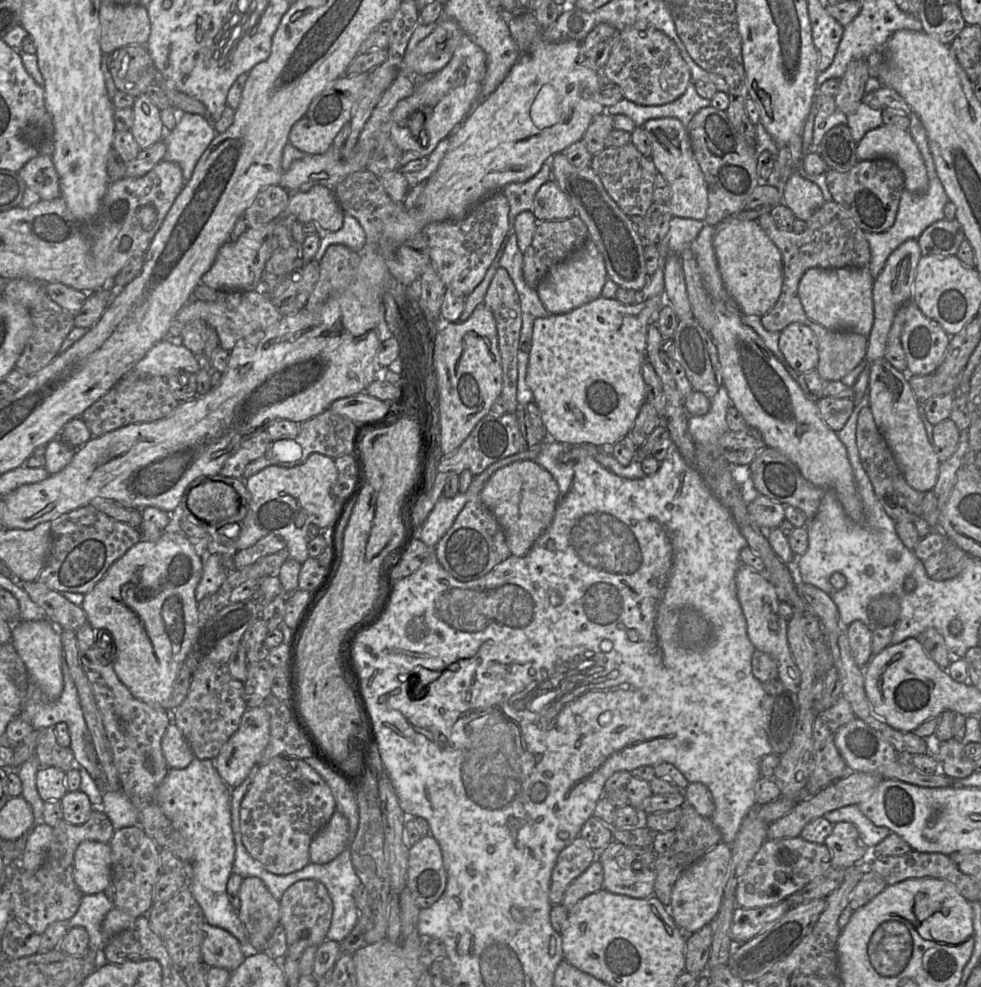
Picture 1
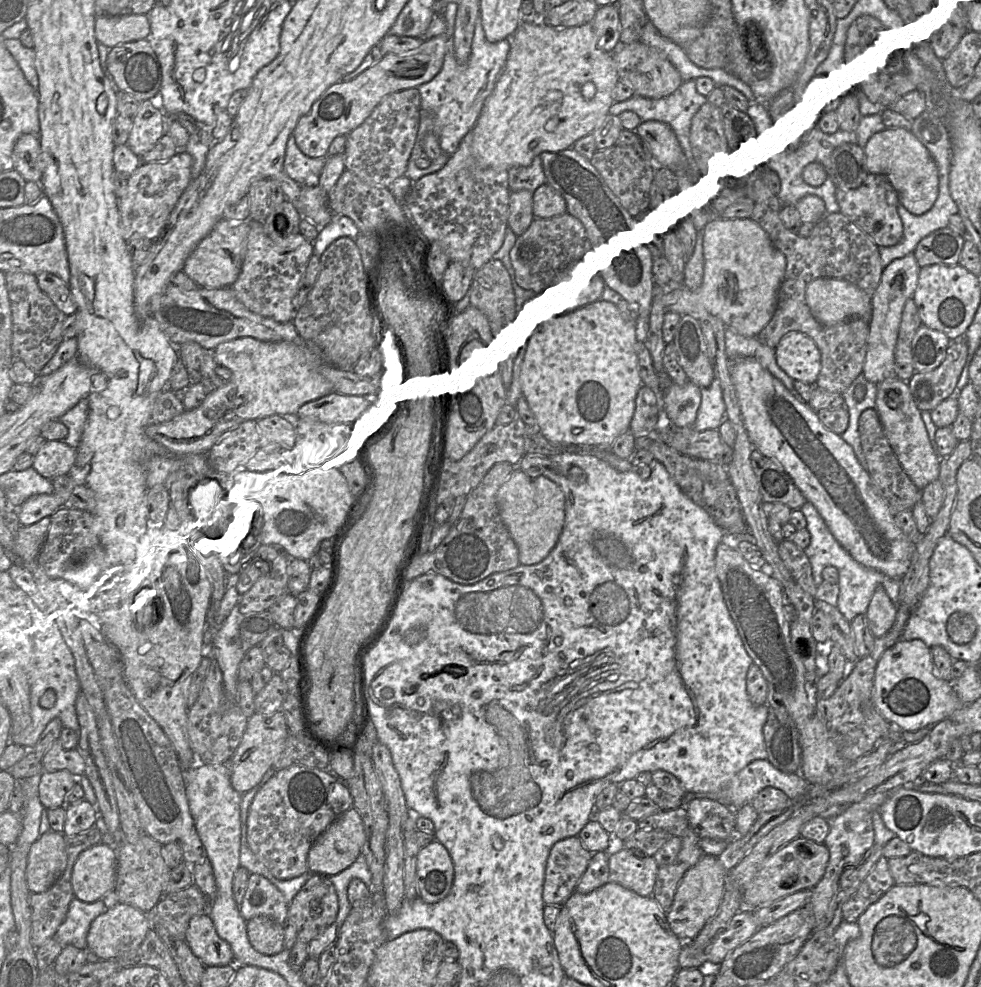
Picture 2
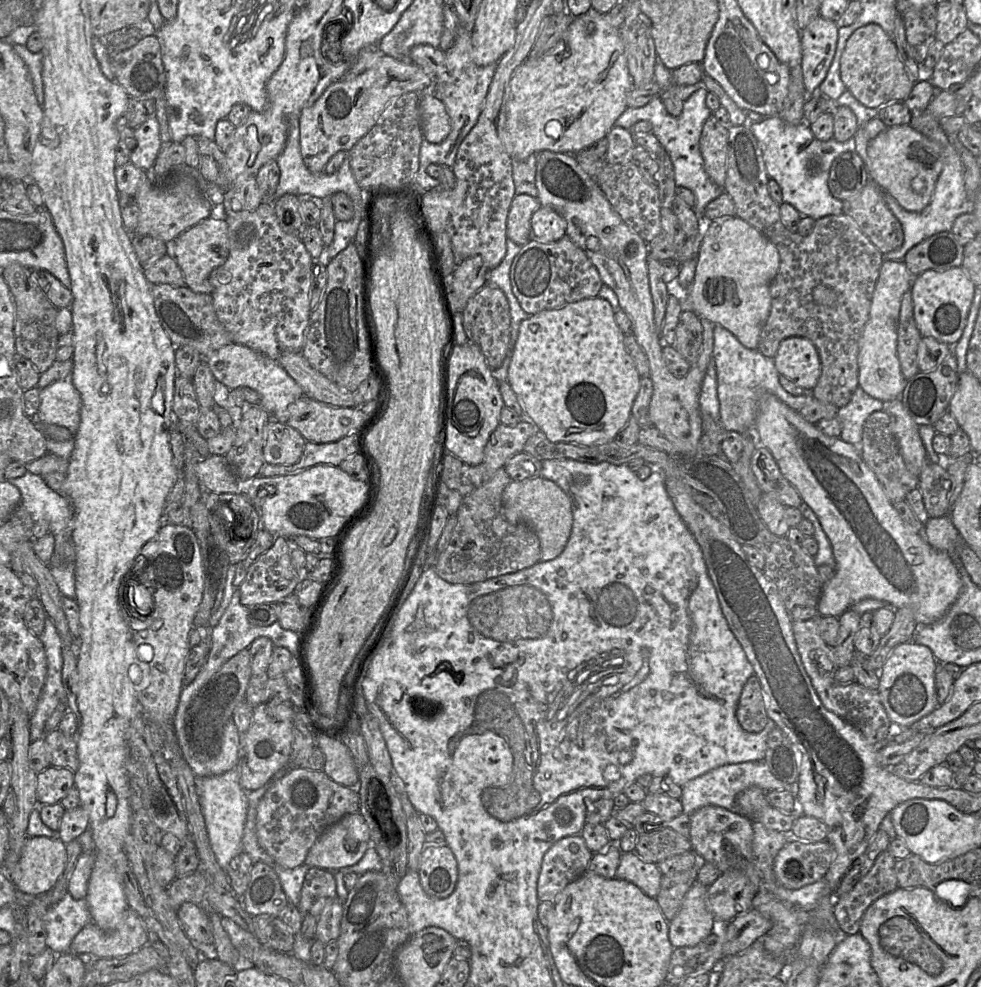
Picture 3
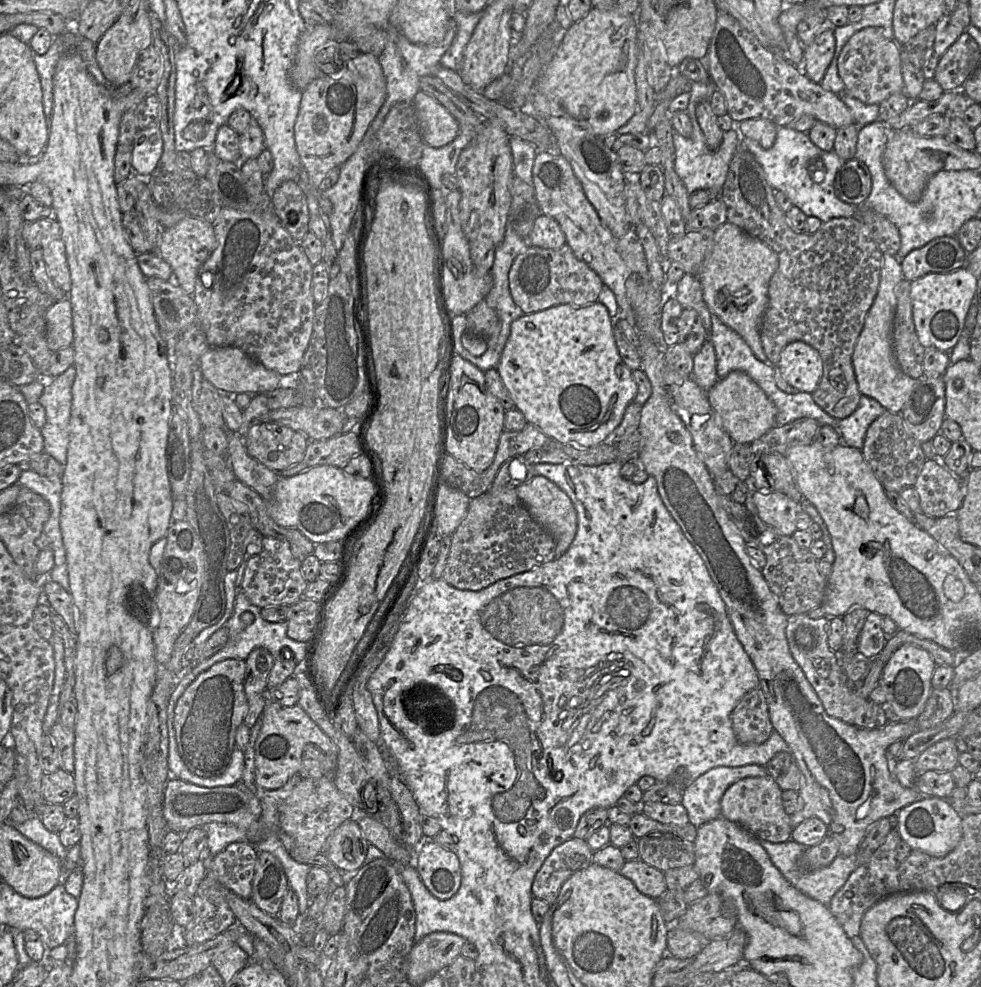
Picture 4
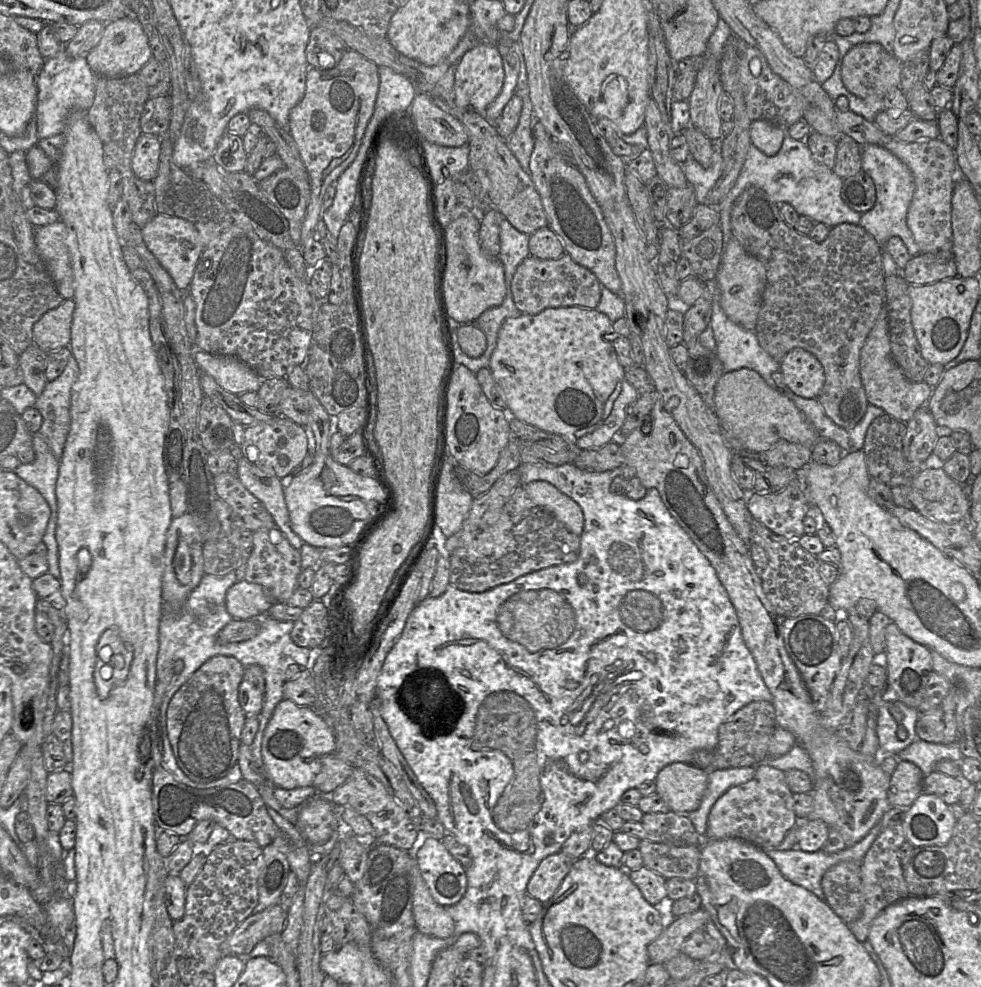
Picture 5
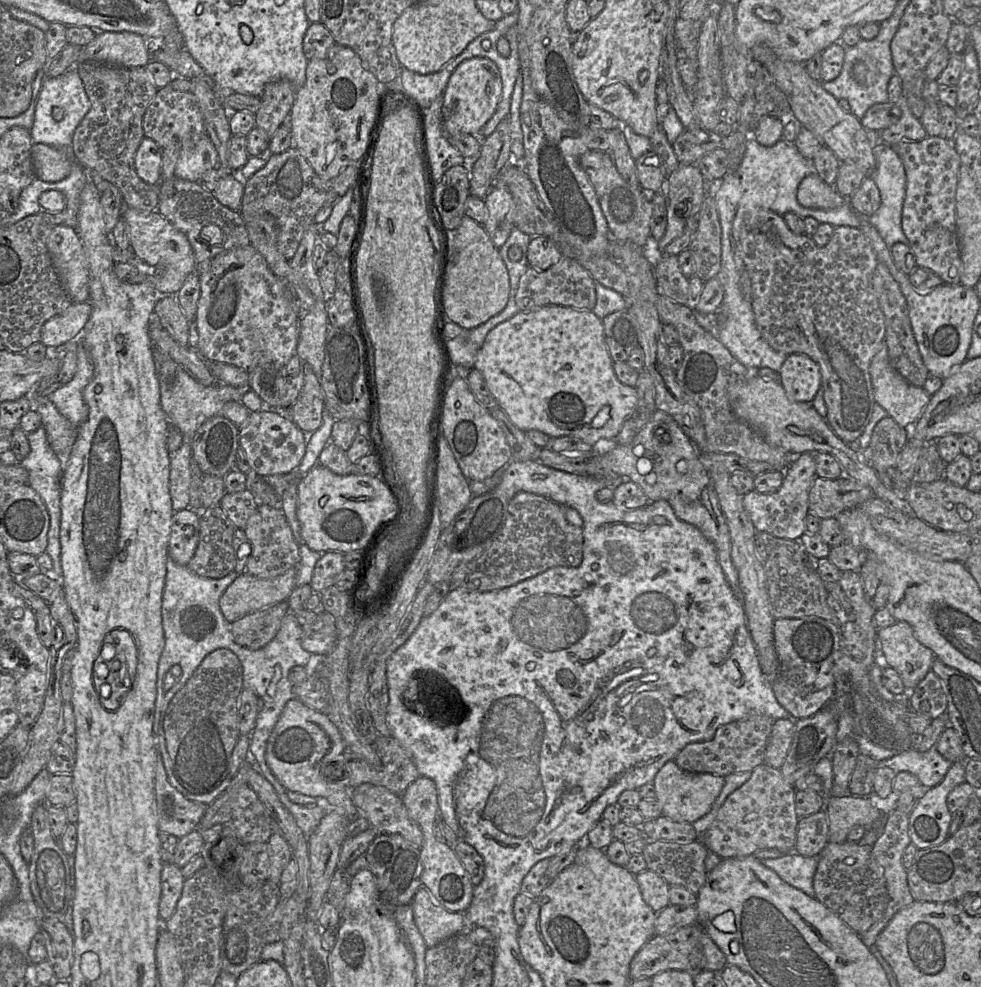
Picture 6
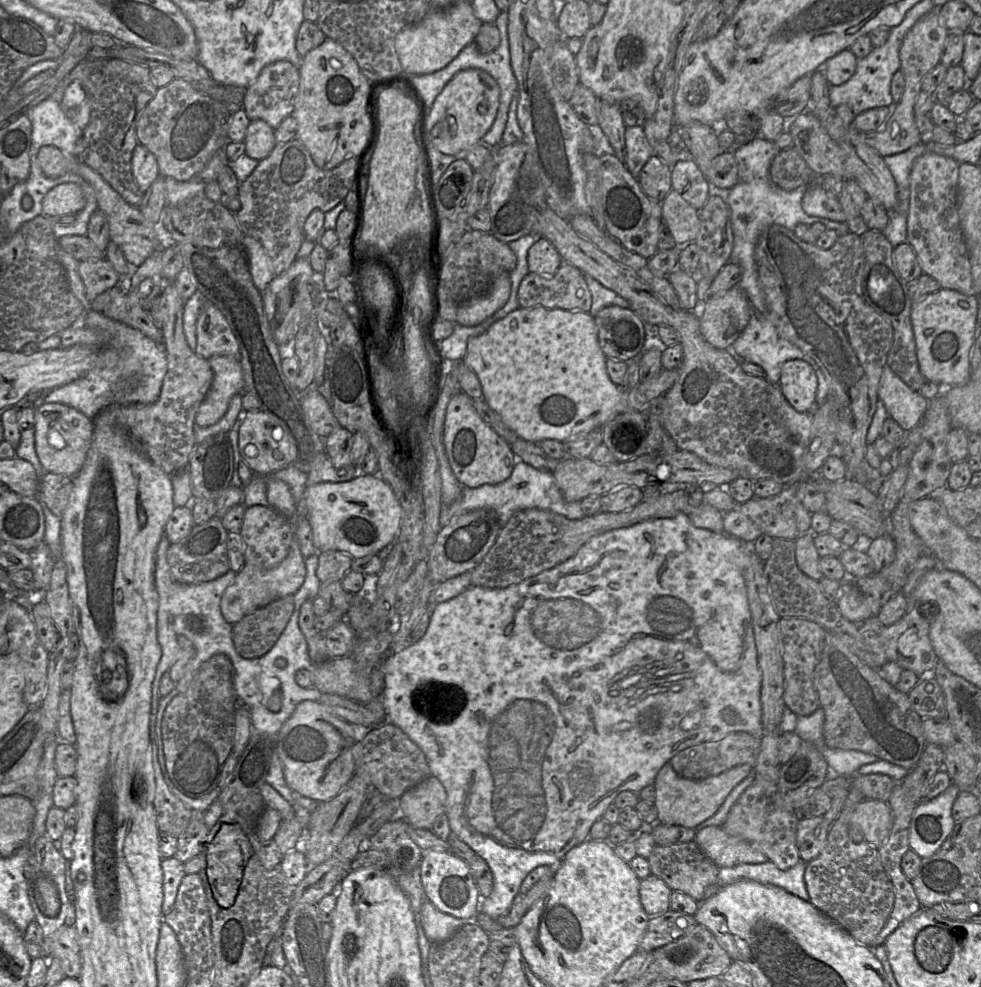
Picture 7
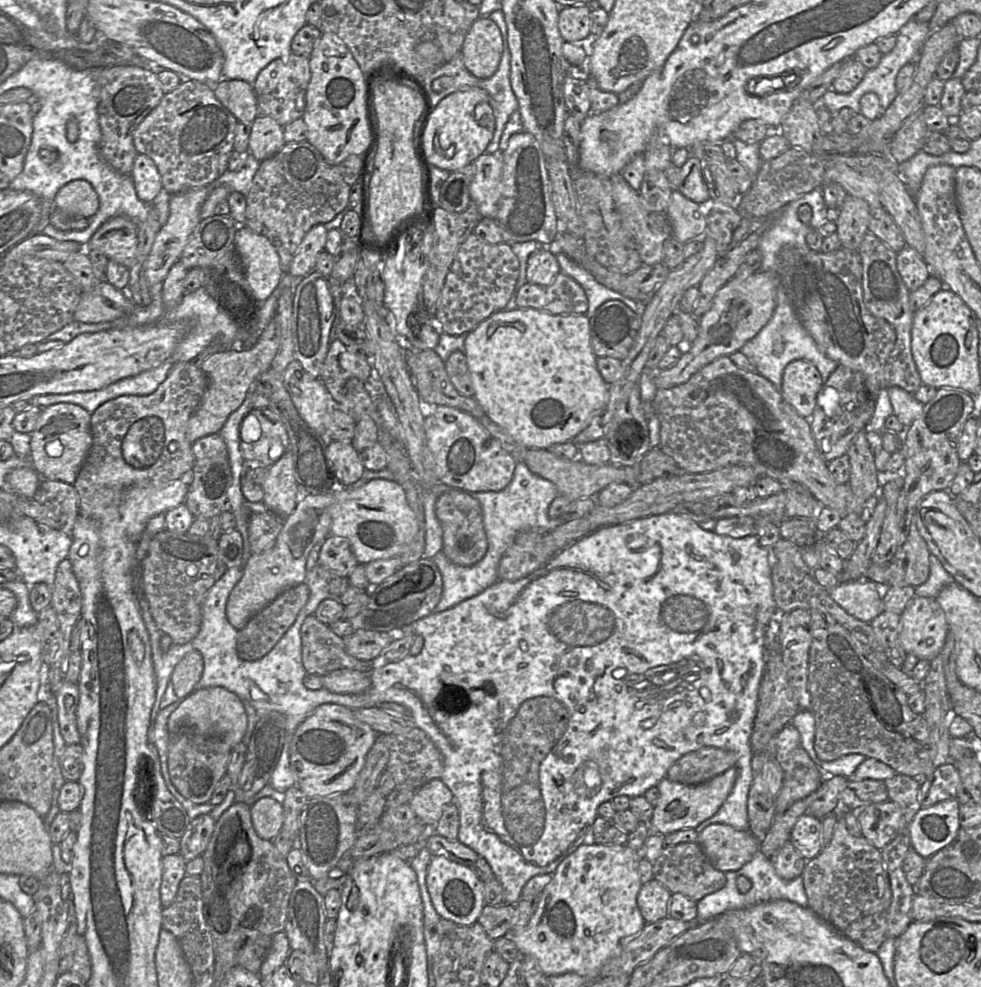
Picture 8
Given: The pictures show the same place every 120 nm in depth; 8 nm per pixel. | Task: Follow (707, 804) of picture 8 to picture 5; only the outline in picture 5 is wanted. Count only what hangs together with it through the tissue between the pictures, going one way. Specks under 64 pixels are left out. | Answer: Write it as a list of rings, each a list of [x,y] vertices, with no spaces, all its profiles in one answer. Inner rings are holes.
[[[671,763],[657,774],[655,779],[656,793],[664,799],[671,811],[688,814],[699,807],[708,786],[709,772],[690,763]]]

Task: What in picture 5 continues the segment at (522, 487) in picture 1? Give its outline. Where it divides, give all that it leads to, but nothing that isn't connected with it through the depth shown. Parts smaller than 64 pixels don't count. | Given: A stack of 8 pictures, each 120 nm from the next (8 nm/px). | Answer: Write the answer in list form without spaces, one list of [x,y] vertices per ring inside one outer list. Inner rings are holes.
[[[532,481],[523,486],[529,498],[546,509],[571,532],[581,536],[584,530],[584,515],[581,507],[570,497],[546,481]]]

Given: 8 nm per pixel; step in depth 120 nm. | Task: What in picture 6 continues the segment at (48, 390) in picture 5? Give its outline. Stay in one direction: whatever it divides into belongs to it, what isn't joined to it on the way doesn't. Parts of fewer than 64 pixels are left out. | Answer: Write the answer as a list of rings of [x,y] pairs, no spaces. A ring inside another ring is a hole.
[[[77,344],[77,368],[73,378],[47,398],[57,410],[78,427],[88,415],[88,406],[83,398],[83,390],[93,378],[94,366],[84,348]]]

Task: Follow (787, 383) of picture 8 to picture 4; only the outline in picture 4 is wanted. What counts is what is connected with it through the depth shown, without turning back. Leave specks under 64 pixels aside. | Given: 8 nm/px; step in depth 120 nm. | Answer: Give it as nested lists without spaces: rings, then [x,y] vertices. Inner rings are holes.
[[[803,341],[787,344],[776,365],[784,380],[799,392],[812,394],[823,375],[823,362],[820,354]]]

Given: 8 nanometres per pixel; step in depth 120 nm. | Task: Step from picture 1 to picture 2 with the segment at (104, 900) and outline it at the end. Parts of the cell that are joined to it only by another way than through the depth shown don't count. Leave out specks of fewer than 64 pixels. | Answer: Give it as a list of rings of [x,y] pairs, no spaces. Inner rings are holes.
[[[73,898],[65,920],[58,927],[54,938],[62,945],[86,949],[87,934],[91,923],[106,910],[102,899],[87,903]]]

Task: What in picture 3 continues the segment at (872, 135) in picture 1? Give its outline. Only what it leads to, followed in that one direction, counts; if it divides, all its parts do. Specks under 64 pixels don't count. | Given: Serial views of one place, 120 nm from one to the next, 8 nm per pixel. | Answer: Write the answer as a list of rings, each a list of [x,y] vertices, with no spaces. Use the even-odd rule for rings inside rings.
[[[909,124],[887,127],[868,145],[870,179],[891,194],[907,211],[921,212],[931,202],[936,182],[944,167],[943,147]]]

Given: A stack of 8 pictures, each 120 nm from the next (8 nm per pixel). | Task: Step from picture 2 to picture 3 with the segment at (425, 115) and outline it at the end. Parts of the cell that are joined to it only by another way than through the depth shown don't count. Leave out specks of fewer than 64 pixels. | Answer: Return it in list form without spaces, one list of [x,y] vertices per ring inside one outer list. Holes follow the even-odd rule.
[[[460,23],[453,44],[445,52],[445,62],[448,80],[434,82],[430,91],[445,105],[450,118],[451,131],[446,139],[438,144],[433,144],[425,138],[423,139],[419,153],[419,169],[412,183],[410,183],[415,191],[426,192],[441,185],[438,179],[427,174],[426,169],[430,164],[454,166],[462,141],[476,125],[482,112],[497,65],[497,62],[492,62],[486,66],[478,66],[474,63],[472,60],[471,31],[461,27]]]

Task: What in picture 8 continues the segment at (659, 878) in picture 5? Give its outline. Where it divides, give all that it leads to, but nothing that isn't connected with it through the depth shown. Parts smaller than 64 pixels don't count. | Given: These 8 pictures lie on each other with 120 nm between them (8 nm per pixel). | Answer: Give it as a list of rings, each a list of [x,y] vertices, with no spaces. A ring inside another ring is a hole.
[[[659,881],[642,884],[637,902],[645,923],[654,923],[669,915],[672,893]]]

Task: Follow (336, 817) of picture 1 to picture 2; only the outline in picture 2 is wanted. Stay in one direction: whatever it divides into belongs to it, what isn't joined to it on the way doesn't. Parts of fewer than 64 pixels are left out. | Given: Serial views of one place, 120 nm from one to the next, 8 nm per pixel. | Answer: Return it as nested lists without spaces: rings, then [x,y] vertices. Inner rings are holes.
[[[352,806],[314,840],[308,851],[308,869],[326,876],[337,874],[356,860],[364,842],[363,821]]]

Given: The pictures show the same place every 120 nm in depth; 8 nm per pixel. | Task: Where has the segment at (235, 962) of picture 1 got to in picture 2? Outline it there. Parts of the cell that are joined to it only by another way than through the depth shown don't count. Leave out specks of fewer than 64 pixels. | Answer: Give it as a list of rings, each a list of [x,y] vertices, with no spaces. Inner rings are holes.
[[[207,912],[190,920],[185,941],[205,967],[233,964],[232,949],[219,937]]]

